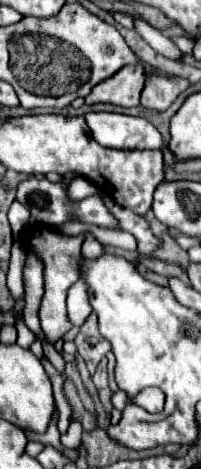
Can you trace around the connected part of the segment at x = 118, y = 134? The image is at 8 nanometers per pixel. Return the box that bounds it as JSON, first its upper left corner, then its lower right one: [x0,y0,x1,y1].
[85,112,163,150]

